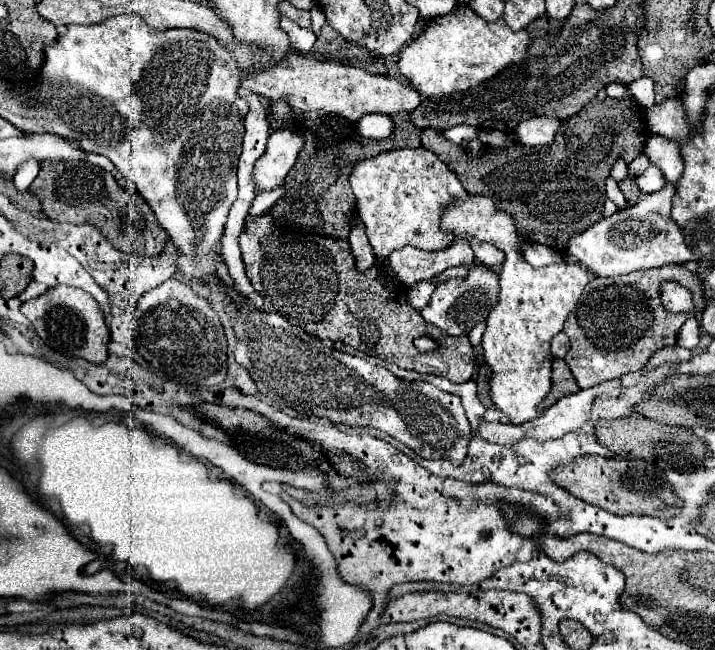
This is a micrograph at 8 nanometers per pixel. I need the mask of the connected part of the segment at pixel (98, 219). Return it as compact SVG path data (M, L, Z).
M42 161L40 173L30 185L30 193L38 197L44 215L54 223L92 223L118 249L132 255L158 257L168 241L168 233L160 227L154 211L138 193L128 193L104 169L80 161Z

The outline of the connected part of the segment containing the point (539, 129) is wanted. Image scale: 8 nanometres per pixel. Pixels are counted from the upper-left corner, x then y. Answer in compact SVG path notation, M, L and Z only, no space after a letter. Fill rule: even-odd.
M524 119L524 123L516 127L516 137L524 145L550 145L558 127L558 119Z

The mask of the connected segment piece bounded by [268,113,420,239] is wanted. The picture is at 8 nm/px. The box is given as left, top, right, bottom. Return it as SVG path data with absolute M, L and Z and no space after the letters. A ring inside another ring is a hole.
M408 113L390 115L394 121L394 133L388 139L364 139L358 133L358 123L352 123L344 117L320 117L320 119L296 119L294 131L302 135L304 147L298 153L294 167L290 169L284 181L284 197L274 203L268 215L280 223L294 227L302 233L324 235L332 239L346 239L350 231L350 215L354 211L354 195L348 183L348 175L354 167L354 161L378 155L382 151L400 149L400 147L420 147L420 129L410 123ZM336 121L344 123L344 129L332 129Z

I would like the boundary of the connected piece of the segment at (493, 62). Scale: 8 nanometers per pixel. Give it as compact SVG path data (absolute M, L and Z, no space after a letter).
M458 5L458 9L452 13L428 21L424 35L402 49L398 69L422 95L440 97L442 93L456 93L466 91L468 87L476 87L506 67L522 63L528 57L528 43L528 31L514 33L504 23L504 19L488 23L468 5Z

